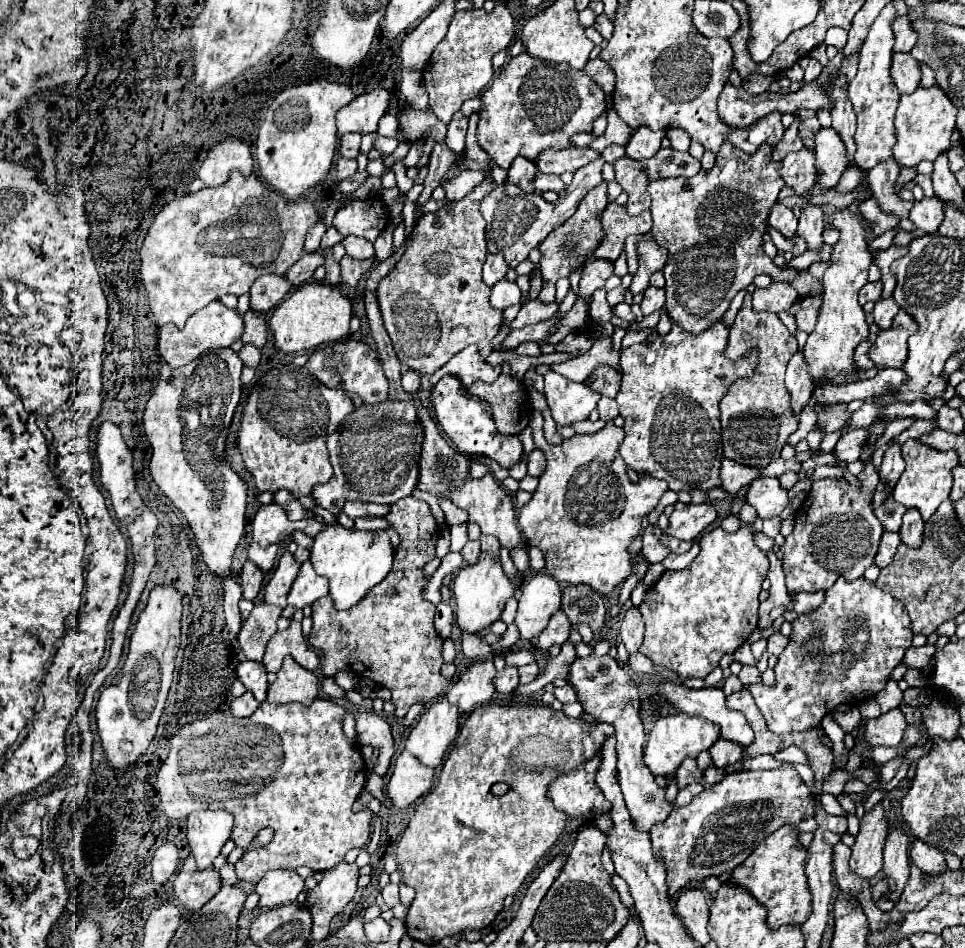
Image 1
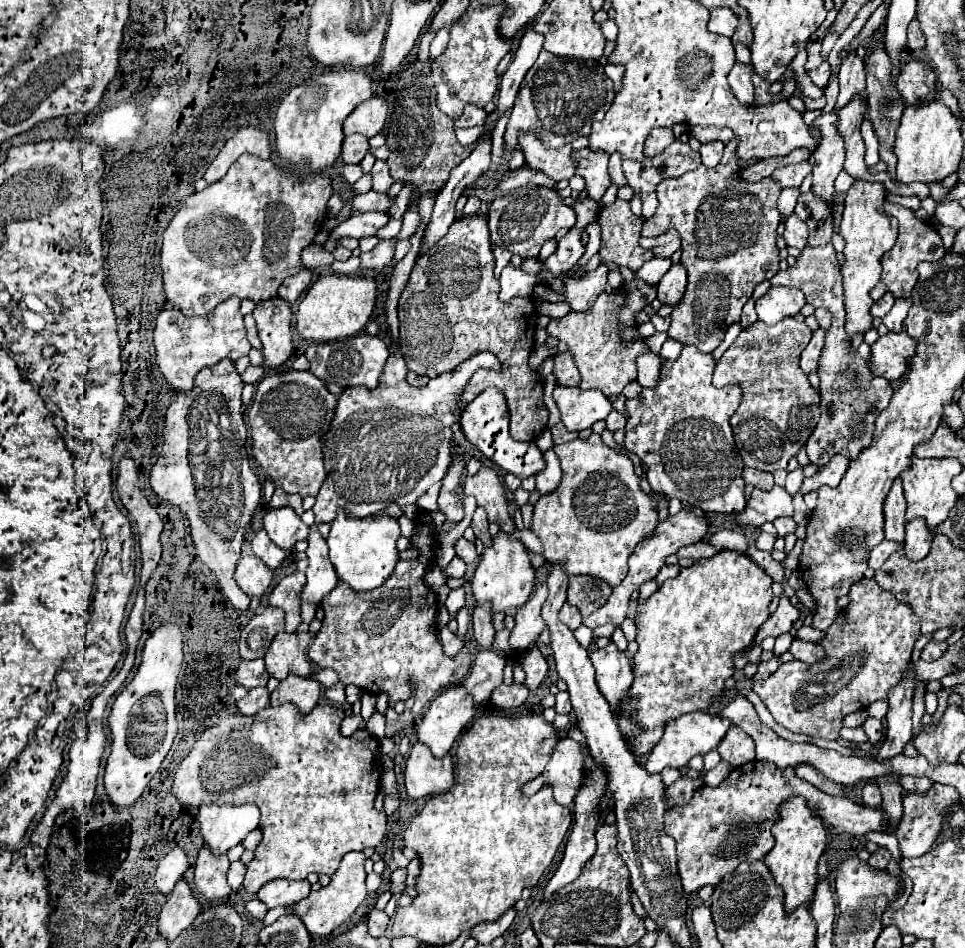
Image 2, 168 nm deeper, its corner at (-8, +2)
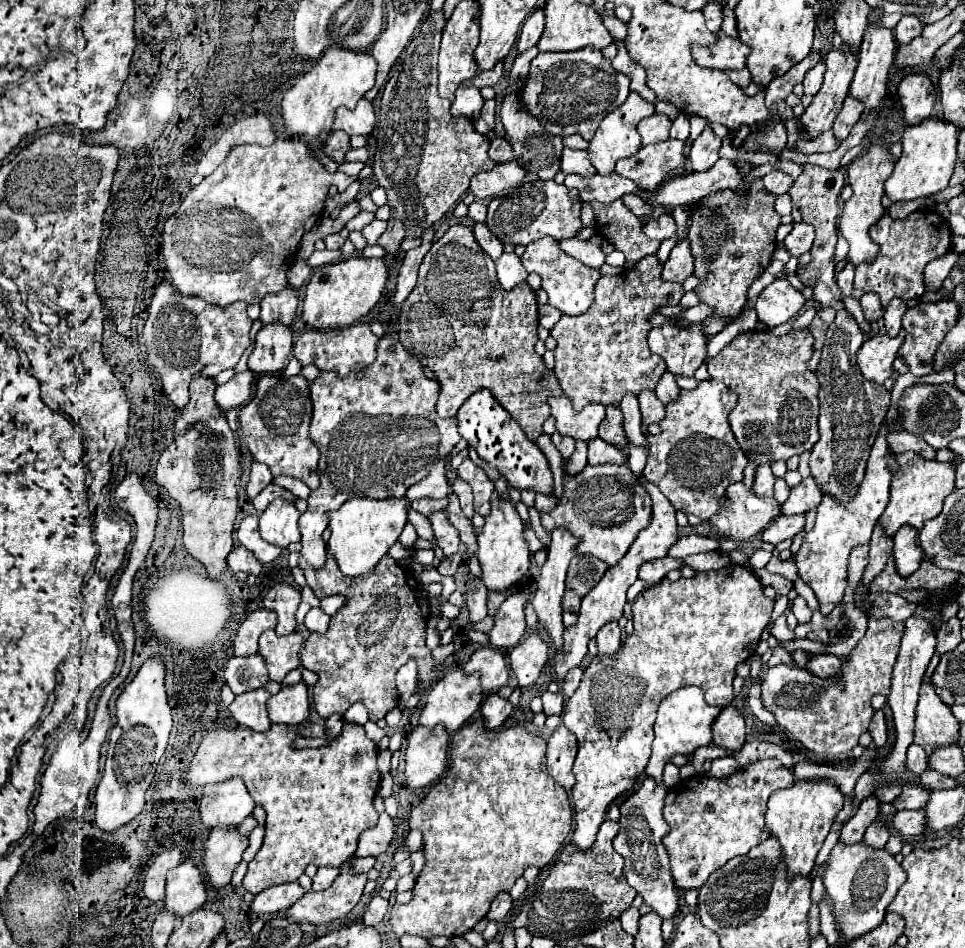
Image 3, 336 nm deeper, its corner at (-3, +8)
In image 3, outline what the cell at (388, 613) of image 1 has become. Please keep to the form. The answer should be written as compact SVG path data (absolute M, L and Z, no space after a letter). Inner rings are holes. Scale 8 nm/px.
M332 554L328 556L322 570L314 570L302 562L306 582L318 598L342 594L346 604L330 616L330 626L324 634L312 632L308 636L302 648L302 666L318 674L312 698L322 718L328 718L334 712L344 714L350 704L364 702L370 720L376 722L398 704L394 674L402 664L414 660L418 664L418 690L430 692L438 674L456 664L456 654L450 654L442 666L434 664L434 656L426 646L426 618L430 616L428 592L412 578L408 568L402 568L392 556L384 556L372 574L344 578Z

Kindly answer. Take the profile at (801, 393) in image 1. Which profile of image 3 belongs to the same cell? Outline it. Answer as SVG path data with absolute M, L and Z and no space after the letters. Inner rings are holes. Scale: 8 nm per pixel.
M816 316L816 318L812 320L812 324L808 326L810 334L814 336L814 350L820 350L820 348L822 348L824 338L826 338L826 328L828 328L828 324L824 324L818 316Z

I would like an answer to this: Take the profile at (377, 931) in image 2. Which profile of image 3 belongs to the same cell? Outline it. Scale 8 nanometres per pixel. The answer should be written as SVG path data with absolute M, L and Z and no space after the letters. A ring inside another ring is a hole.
M374 896L364 912L364 924L378 926L384 920L386 912L388 912L388 900L384 900L382 896Z

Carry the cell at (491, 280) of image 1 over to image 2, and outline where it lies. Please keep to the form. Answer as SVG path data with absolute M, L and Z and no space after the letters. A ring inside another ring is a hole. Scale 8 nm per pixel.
M491 244L491 250L493 250L493 256L495 256L495 276L499 276L501 270L503 270L503 268L509 264L509 260L511 260L511 252L505 250L505 248L501 248L501 246L497 246L497 244Z

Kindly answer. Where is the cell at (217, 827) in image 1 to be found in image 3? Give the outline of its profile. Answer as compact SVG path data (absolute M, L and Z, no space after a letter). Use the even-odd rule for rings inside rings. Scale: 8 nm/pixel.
M232 778L204 788L200 798L200 818L208 828L236 828L252 814L254 806L244 782Z

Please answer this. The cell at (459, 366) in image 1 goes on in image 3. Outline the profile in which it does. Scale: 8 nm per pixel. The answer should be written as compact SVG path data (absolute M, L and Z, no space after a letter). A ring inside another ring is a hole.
M380 338L376 362L372 362L372 366L364 370L364 378L356 380L354 374L338 378L332 372L322 372L322 376L312 382L310 394L314 412L310 436L320 450L320 486L316 488L316 492L310 494L308 510L300 516L298 526L302 532L302 556L316 570L326 564L326 542L322 540L322 532L328 526L328 510L334 510L342 506L348 498L356 496L378 500L402 498L408 486L424 480L438 464L438 460L446 458L452 452L452 448L460 440L460 434L456 430L454 418L440 418L436 414L434 406L438 400L438 392L440 386L432 378L424 376L422 368L418 368L418 362L402 350L402 344L396 338Z

